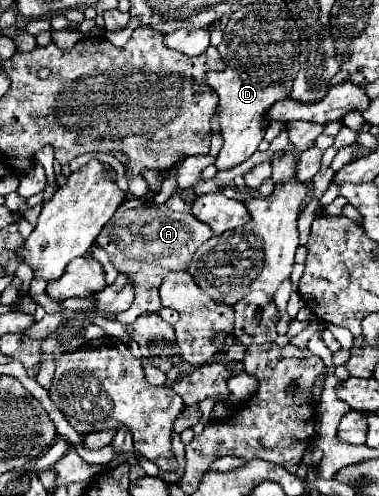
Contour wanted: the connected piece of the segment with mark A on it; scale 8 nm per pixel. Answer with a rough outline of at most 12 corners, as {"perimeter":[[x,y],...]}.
{"perimeter":[[125,200],[97,244],[133,282],[117,316],[161,310],[159,286],[185,270],[211,228],[189,210]]}

